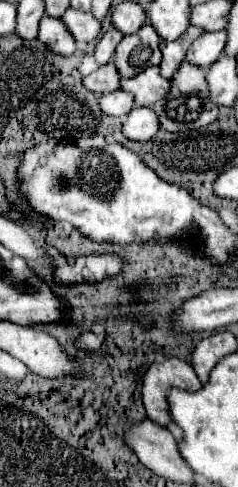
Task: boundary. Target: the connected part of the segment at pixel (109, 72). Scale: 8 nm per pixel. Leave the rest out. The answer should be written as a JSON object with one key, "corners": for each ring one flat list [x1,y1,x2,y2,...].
{"corners":[[107,63,85,77,85,87,93,89,97,93,109,93,109,91,119,89,119,81,121,81,119,71,115,69,113,63]]}

